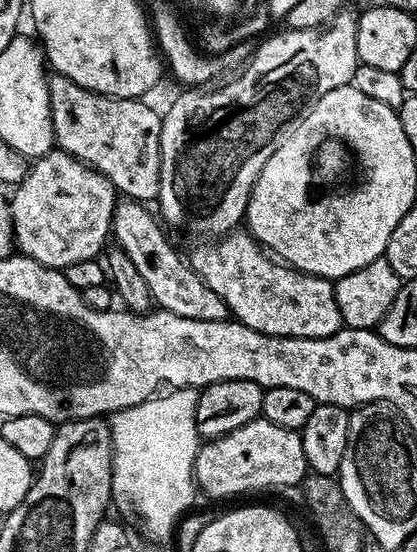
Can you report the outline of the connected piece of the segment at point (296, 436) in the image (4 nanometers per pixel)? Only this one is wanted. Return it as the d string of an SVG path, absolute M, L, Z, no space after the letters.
M261 417L248 421L248 425L240 425L240 429L232 429L232 433L219 439L203 442L194 462L195 484L218 499L258 491L261 487L297 488L307 474L301 434L280 429L280 425L272 425L272 421Z

